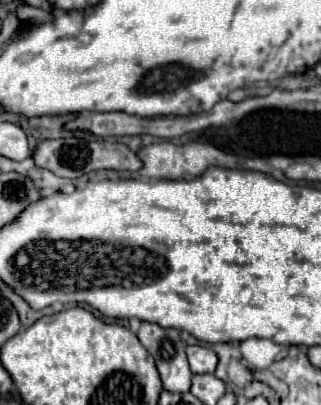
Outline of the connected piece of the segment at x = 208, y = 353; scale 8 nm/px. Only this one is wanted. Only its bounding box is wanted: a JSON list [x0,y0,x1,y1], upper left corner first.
[186,346,218,374]

